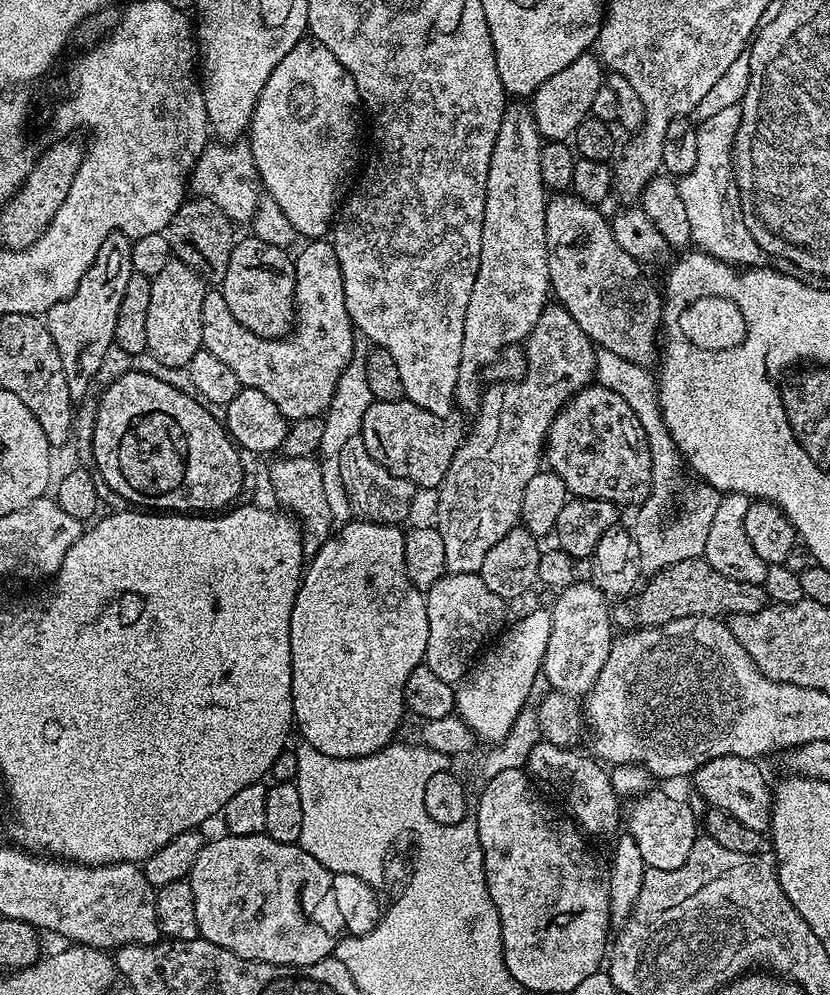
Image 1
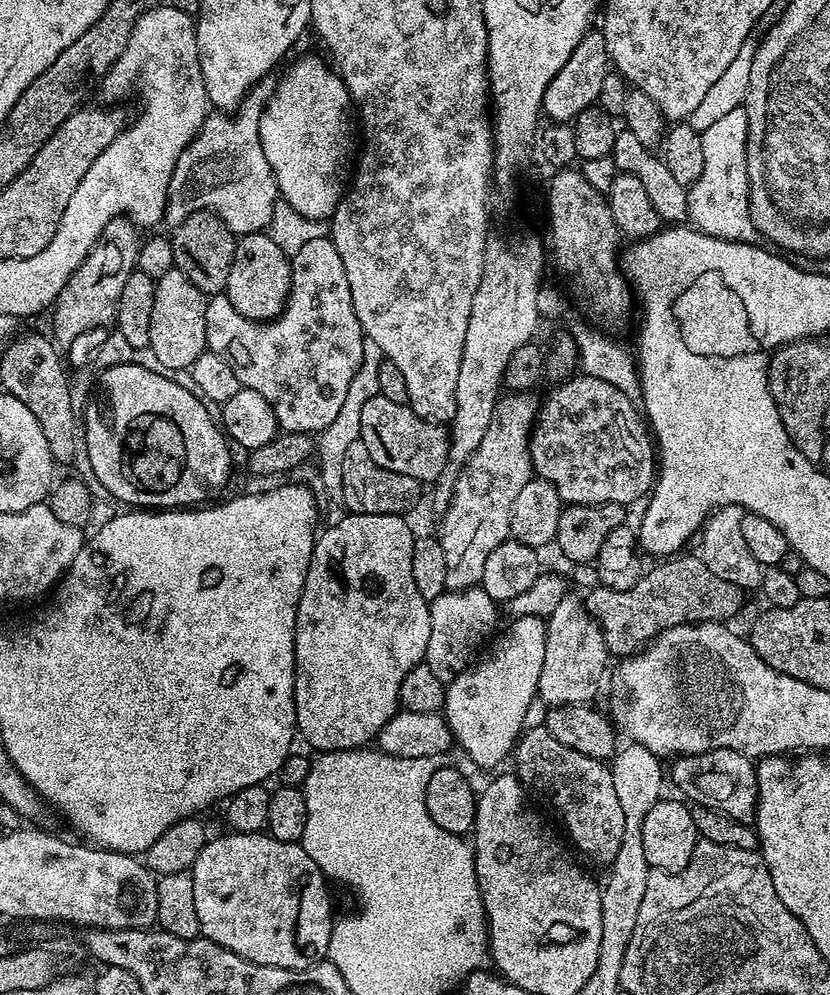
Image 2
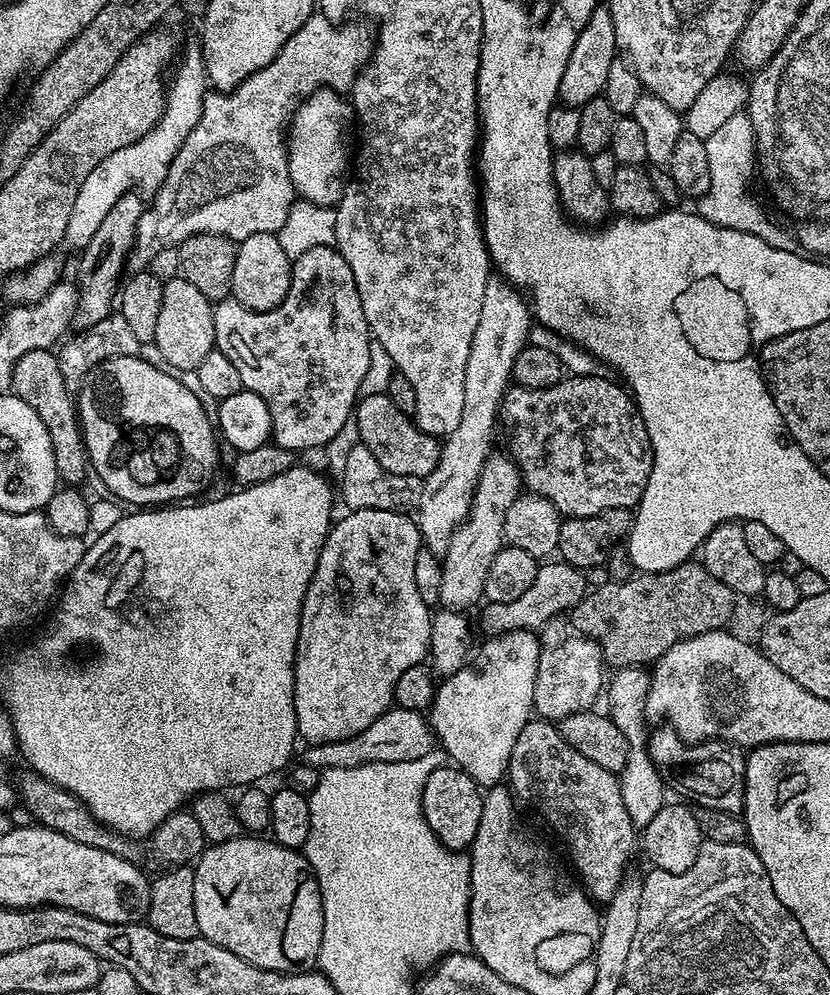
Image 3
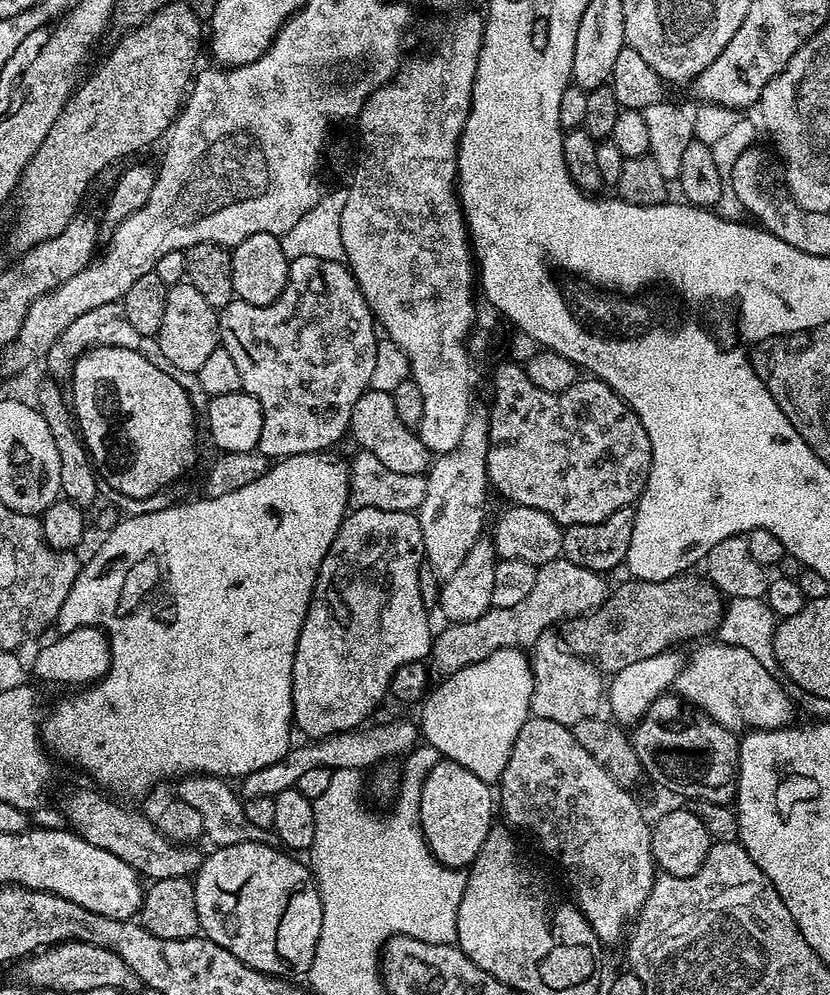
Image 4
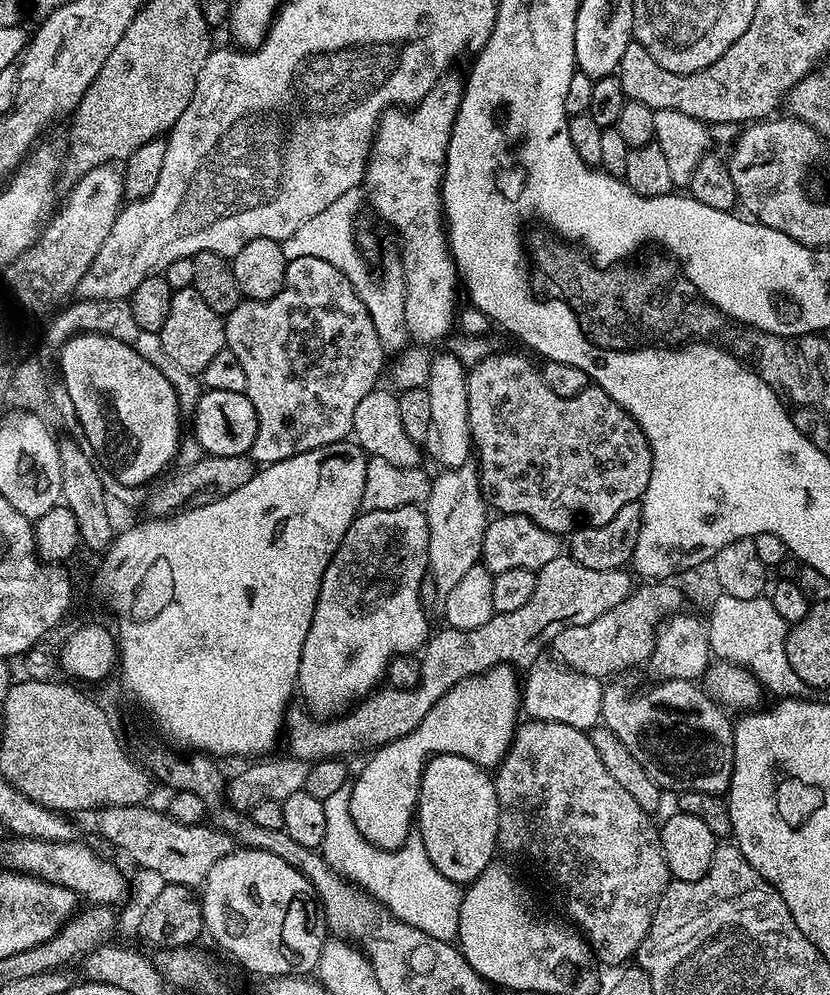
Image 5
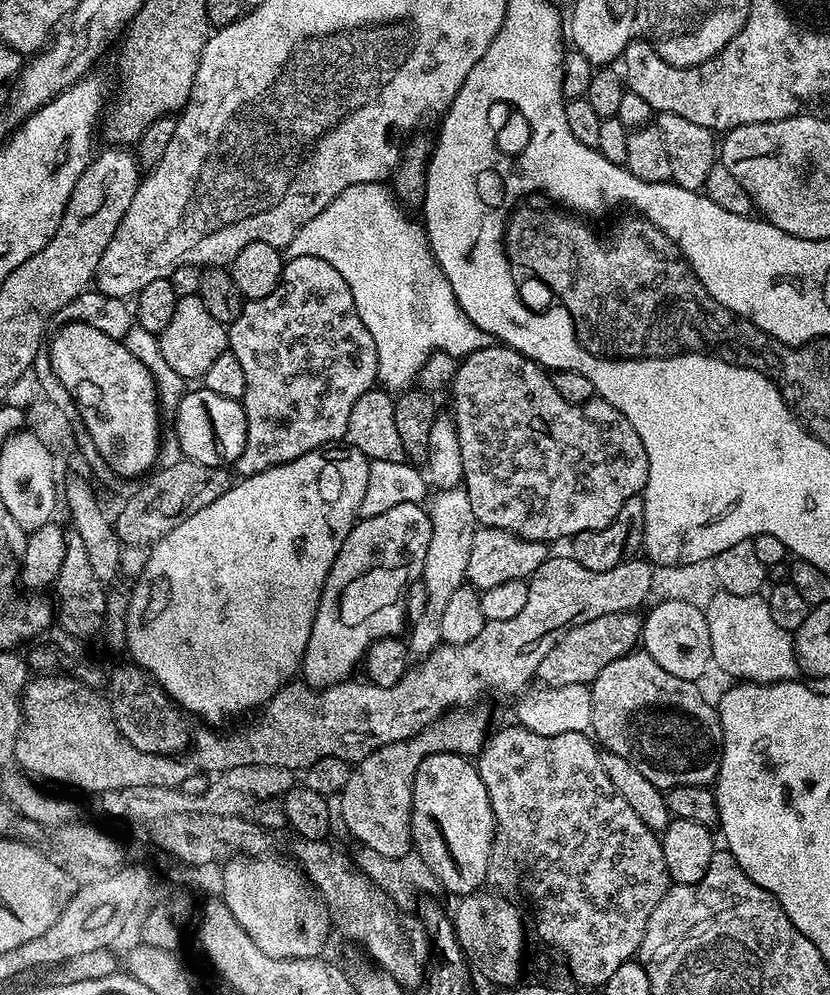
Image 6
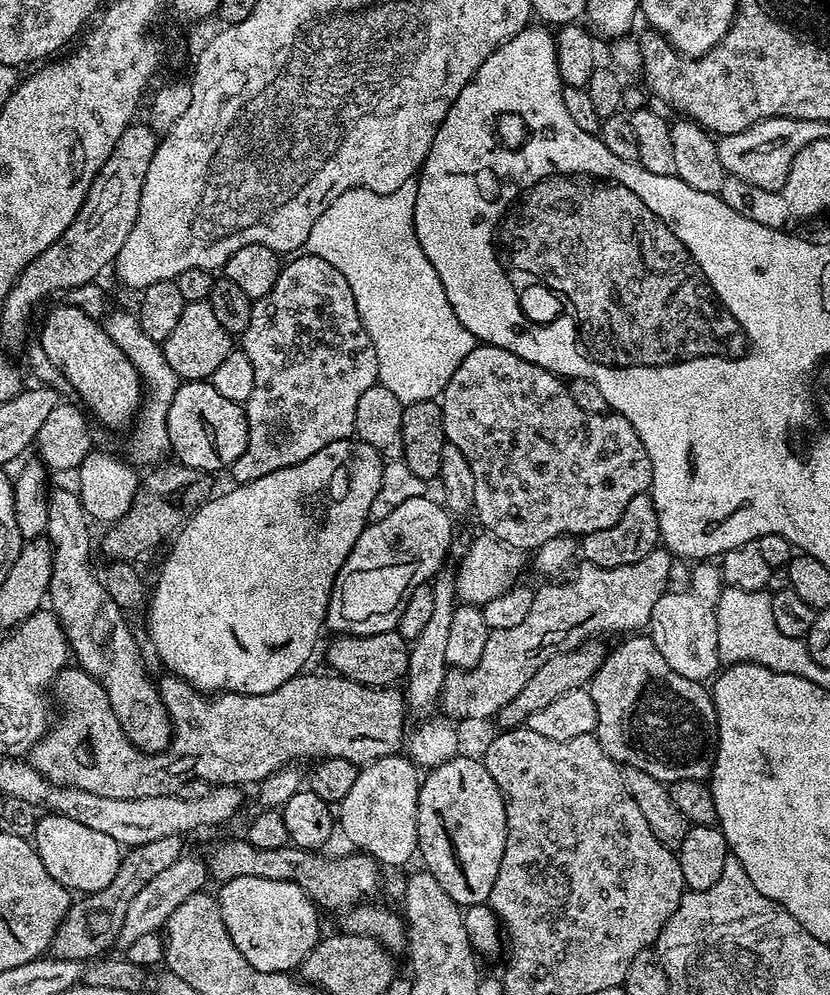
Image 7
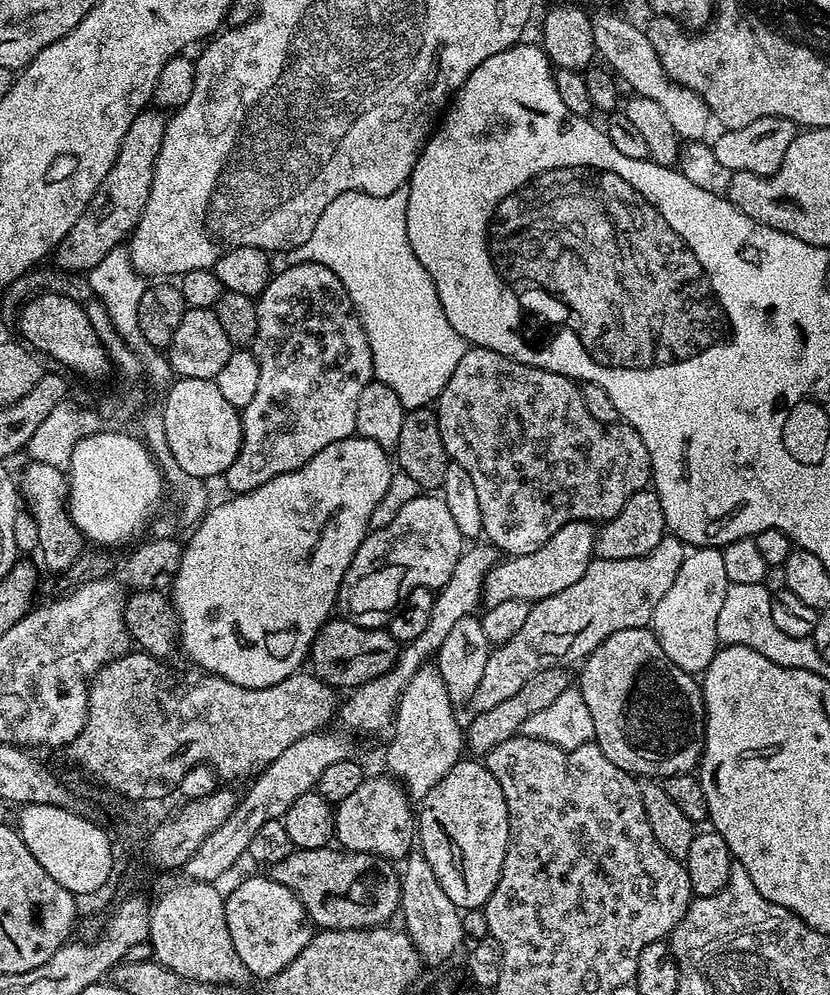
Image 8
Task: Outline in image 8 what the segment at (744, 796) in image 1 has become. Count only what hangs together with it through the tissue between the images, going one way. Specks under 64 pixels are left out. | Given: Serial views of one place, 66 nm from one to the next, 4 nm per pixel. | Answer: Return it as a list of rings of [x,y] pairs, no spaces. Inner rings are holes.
[[[651,627],[618,630],[614,634],[610,634],[610,638],[606,638],[602,643],[595,645],[583,657],[583,660],[584,665],[580,668],[578,687],[582,699],[586,702],[586,707],[590,710],[590,718],[594,718],[594,734],[596,735],[594,743],[602,750],[602,754],[606,754],[606,758],[610,758],[610,762],[614,762],[614,766],[618,766],[622,770],[631,772],[640,778],[663,778],[674,774],[682,774],[683,772],[692,772],[699,765],[700,755],[704,752],[704,725],[706,723],[704,693],[695,675],[679,669],[670,660],[665,651],[662,650],[659,639],[655,636]]]

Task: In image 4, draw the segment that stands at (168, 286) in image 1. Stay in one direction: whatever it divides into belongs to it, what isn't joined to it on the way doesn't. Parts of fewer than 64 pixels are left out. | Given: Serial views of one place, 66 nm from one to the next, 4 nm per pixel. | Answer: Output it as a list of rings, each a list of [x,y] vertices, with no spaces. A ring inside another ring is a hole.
[[[181,282],[171,285],[166,294],[166,311],[158,339],[166,358],[178,369],[194,373],[202,370],[207,356],[220,347],[220,317],[217,309],[212,308],[192,284]]]

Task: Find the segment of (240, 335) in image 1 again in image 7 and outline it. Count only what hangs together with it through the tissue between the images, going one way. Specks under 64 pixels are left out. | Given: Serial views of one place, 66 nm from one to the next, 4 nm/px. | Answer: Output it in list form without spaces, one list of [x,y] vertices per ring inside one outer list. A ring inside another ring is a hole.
[[[307,254],[297,255],[295,258],[281,267],[278,274],[278,282],[262,298],[252,301],[250,310],[250,326],[242,333],[242,351],[246,358],[250,358],[250,366],[254,366],[254,390],[250,390],[248,403],[243,405],[244,413],[248,419],[248,441],[246,450],[241,454],[230,469],[230,475],[236,484],[254,482],[266,474],[274,474],[274,470],[282,470],[286,466],[294,466],[298,462],[306,462],[310,454],[318,454],[322,446],[330,446],[330,442],[349,439],[356,431],[356,411],[358,410],[358,398],[370,390],[372,384],[377,383],[378,358],[374,354],[374,342],[370,342],[370,334],[366,334],[366,326],[362,326],[362,318],[358,318],[358,306],[354,302],[354,290],[350,290],[350,282],[330,262],[326,262],[317,256]]]

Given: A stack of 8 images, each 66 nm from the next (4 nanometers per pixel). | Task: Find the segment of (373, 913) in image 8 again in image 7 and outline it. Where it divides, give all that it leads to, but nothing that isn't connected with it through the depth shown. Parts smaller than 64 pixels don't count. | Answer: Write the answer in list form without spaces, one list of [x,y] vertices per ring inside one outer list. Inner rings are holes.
[[[247,838],[240,840],[224,840],[212,852],[212,857],[207,857],[206,863],[213,877],[217,876],[217,881],[223,882],[242,878],[243,876],[253,876],[254,878],[274,878],[275,880],[289,880],[294,882],[309,898],[316,903],[317,909],[325,913],[336,912],[343,913],[361,902],[368,902],[373,899],[375,892],[380,888],[381,865],[373,856],[366,856],[363,852],[355,850],[353,852],[341,855],[321,854],[316,850],[307,848],[297,848],[295,846],[285,846],[275,848],[274,850],[262,850],[254,846]]]

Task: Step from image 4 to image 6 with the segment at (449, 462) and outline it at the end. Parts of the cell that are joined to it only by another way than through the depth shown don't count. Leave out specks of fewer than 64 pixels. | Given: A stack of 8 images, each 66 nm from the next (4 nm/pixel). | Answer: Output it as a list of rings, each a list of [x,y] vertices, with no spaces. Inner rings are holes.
[[[463,486],[437,491],[430,500],[430,515],[432,538],[430,550],[426,552],[422,577],[422,583],[426,586],[426,614],[414,621],[412,633],[406,636],[408,651],[416,658],[429,656],[443,641],[443,615],[446,614],[450,598],[465,587],[470,566],[470,546],[474,546],[474,534],[478,527],[468,491]]]

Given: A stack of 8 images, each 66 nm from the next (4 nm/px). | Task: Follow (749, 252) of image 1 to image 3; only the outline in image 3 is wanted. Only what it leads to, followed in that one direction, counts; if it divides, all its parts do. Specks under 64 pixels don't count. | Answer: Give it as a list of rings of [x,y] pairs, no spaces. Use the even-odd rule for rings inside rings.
[[[747,111],[734,114],[719,130],[714,130],[710,138],[704,141],[706,158],[710,162],[710,190],[707,196],[699,197],[698,215],[706,218],[706,222],[714,222],[719,228],[742,230],[742,234],[754,234],[754,238],[762,238],[775,248],[791,249],[793,237],[782,229],[760,209],[760,204],[754,197],[748,196],[748,183],[754,180],[754,169],[757,167],[756,135],[754,122],[750,122]]]

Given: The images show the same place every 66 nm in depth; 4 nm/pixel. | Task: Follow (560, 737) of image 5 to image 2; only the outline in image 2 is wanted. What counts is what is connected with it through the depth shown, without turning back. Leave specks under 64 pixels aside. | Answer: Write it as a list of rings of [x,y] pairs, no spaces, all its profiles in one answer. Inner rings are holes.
[[[547,726],[531,728],[529,727],[516,742],[514,775],[520,779],[520,783],[524,785],[525,789],[531,790],[533,793],[536,791],[538,795],[545,796],[552,803],[553,810],[564,819],[564,824],[568,827],[569,838],[586,855],[601,860],[604,866],[611,865],[622,843],[625,819],[621,803],[617,799],[617,792],[613,787],[609,765],[603,760],[595,760],[586,754],[578,754],[578,750],[570,750],[570,746],[562,746],[562,742],[558,742],[558,738],[554,738],[554,734],[550,734]]]

